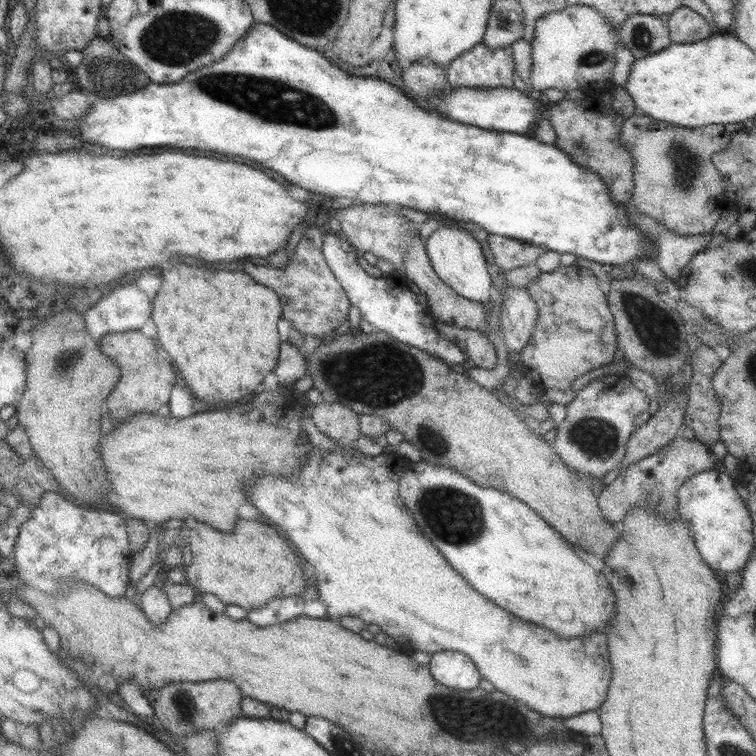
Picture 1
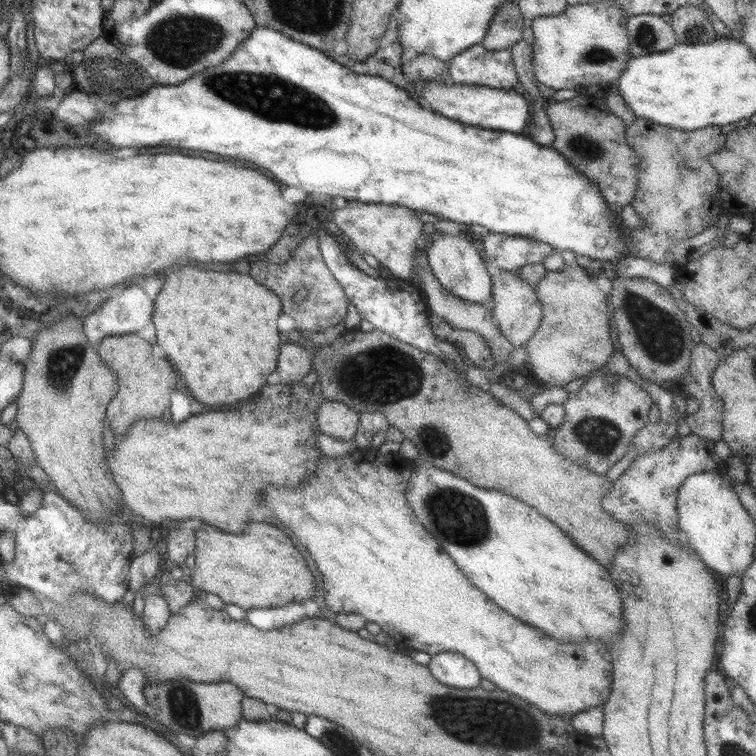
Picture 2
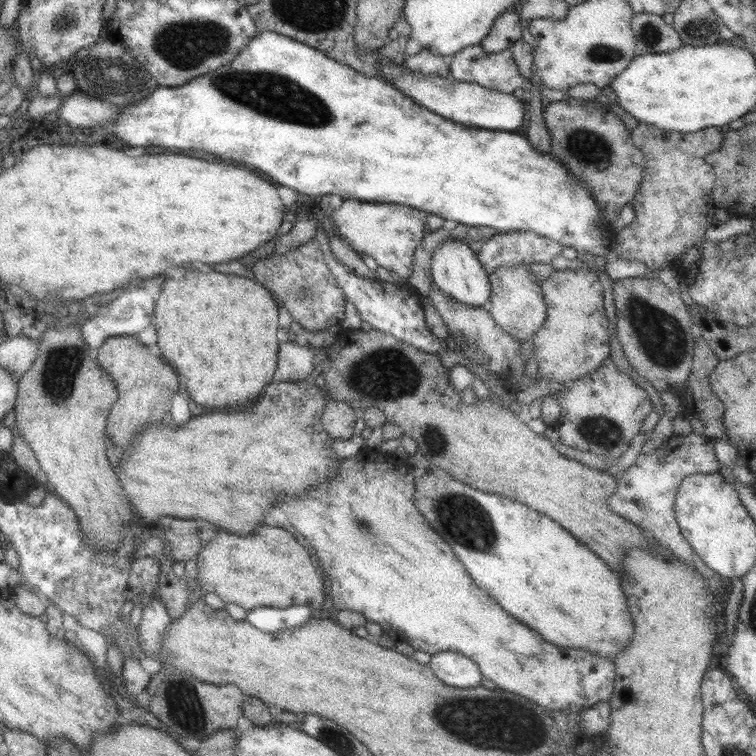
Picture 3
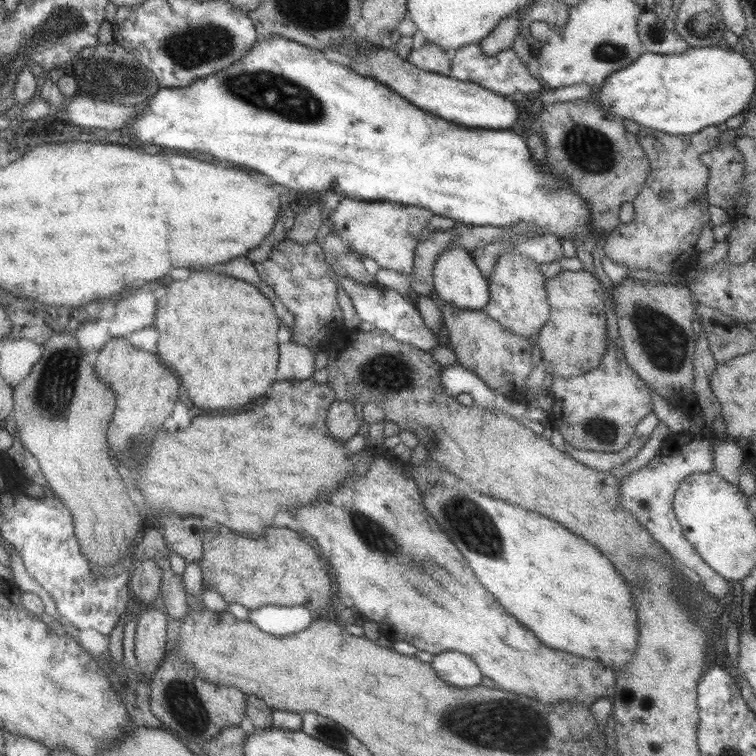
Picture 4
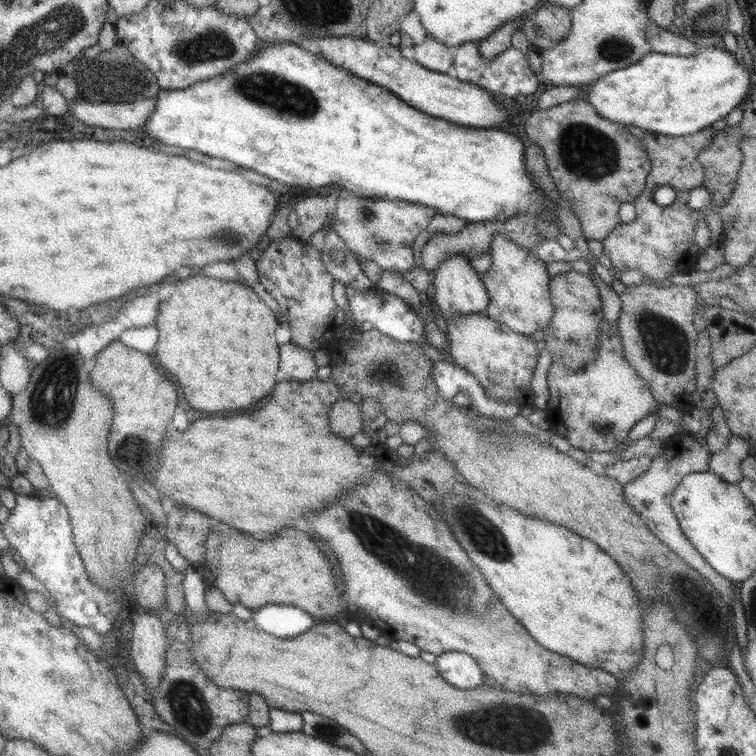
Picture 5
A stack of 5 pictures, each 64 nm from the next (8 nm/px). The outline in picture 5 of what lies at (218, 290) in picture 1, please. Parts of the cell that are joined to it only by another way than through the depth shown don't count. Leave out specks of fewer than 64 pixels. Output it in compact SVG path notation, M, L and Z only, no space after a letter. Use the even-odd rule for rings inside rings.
M193 271L183 282L177 282L173 294L158 306L154 322L159 330L155 358L161 370L181 386L189 406L203 410L203 413L247 408L259 400L262 402L263 396L272 392L277 381L275 372L278 372L279 356L273 334L277 328L277 318L250 286L197 274Z

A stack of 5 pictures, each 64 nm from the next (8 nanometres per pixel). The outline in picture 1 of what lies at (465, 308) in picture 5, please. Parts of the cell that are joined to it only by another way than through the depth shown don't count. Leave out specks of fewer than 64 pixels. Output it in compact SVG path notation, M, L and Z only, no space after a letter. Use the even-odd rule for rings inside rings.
M441 225L427 238L425 251L435 275L444 284L467 300L489 305L489 290L493 284L487 273L487 264L481 246L468 231L458 225Z

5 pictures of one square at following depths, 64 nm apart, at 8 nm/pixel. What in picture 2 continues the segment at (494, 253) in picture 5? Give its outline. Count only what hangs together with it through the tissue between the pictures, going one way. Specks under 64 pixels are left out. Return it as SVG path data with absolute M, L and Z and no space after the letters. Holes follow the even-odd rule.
M503 270L500 275L491 276L490 282L492 283L490 290L492 298L489 306L493 320L495 320L501 334L509 340L511 346L525 345L539 327L543 316L535 290L531 285L523 283L516 276L516 272L506 272L506 270Z

